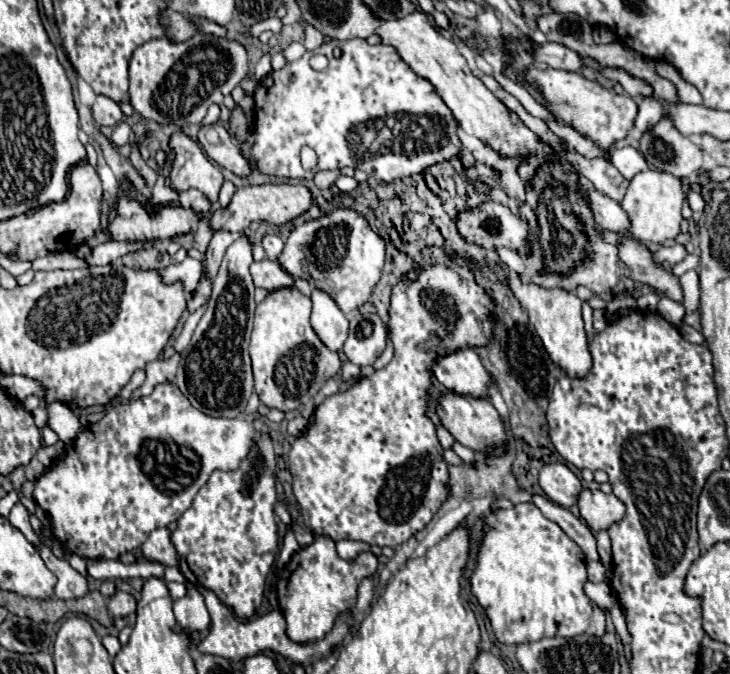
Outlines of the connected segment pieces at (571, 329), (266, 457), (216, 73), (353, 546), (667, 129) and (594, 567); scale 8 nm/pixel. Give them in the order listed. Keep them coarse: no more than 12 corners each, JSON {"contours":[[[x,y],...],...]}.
{"contours":[[[506,276],[568,376],[592,366],[574,292]],[[274,444],[212,472],[172,542],[240,618],[279,550]],[[198,32],[130,58],[146,120],[200,124],[248,74],[246,48]],[[352,540],[336,544],[338,556],[352,562],[368,544]],[[668,116],[642,134],[652,168],[678,178],[702,168],[702,150]],[[588,562],[590,582],[608,582],[606,568],[600,562]]]}

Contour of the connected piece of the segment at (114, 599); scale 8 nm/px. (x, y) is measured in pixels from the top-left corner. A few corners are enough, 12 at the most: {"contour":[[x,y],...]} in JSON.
{"contour":[[114,594],[108,612],[126,618],[136,610],[132,594]]}

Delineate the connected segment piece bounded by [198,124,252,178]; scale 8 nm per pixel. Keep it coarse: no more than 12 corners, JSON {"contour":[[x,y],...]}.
{"contour":[[222,124],[202,126],[198,142],[222,168],[240,178],[250,160]]}

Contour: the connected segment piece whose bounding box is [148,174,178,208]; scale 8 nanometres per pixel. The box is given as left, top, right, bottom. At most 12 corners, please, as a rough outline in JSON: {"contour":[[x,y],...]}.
{"contour":[[158,176],[148,204],[162,208],[178,200],[178,192],[164,186],[164,176]]}

